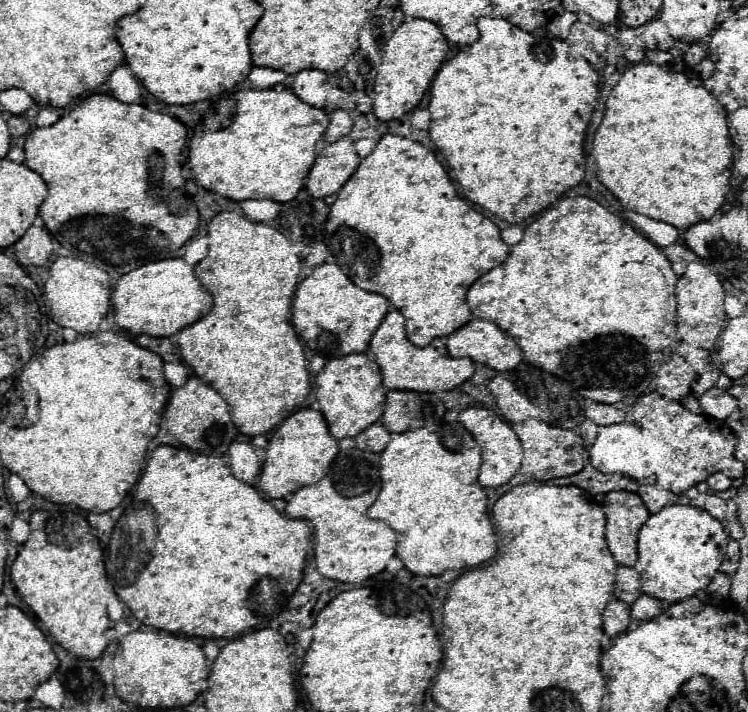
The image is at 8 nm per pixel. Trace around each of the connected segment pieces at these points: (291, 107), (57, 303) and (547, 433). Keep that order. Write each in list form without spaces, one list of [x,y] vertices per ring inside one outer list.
[[[246,89],[232,93],[228,97],[220,97],[210,101],[210,105],[200,115],[194,137],[188,146],[188,165],[196,177],[198,183],[214,191],[222,197],[242,201],[250,197],[264,197],[272,201],[290,201],[298,195],[302,181],[308,175],[308,169],[314,165],[316,151],[314,143],[318,137],[328,129],[330,115],[326,109],[312,107],[300,97],[296,97],[290,89]]]
[[[72,256],[56,259],[50,267],[50,277],[44,285],[46,299],[52,309],[52,317],[60,327],[70,327],[78,333],[94,333],[110,305],[110,275],[90,263]]]
[[[526,419],[518,425],[516,435],[524,447],[522,471],[534,481],[550,481],[550,479],[564,477],[564,475],[576,475],[586,465],[588,447],[584,445],[582,437],[576,431],[552,427],[552,425],[546,425],[544,421]]]

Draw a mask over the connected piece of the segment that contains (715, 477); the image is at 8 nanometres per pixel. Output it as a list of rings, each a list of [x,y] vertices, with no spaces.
[[[712,473],[712,477],[708,477],[706,481],[710,485],[712,491],[720,493],[720,491],[728,491],[732,487],[732,479],[728,479],[724,473]]]

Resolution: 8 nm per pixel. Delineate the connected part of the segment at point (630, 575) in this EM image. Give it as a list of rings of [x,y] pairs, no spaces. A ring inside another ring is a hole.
[[[620,567],[616,577],[616,599],[632,605],[638,595],[642,595],[642,581],[640,575],[632,567]]]

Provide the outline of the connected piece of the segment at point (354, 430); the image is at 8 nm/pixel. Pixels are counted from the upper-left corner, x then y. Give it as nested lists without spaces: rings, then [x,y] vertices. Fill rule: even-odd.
[[[352,353],[330,359],[314,377],[316,397],[336,439],[358,437],[366,427],[380,421],[386,409],[386,387],[378,363],[368,353]]]

